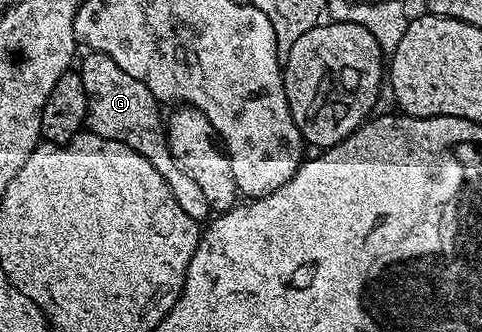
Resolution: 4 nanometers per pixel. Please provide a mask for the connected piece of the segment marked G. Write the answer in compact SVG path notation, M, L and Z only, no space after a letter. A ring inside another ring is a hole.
M89 52L86 55L81 66L79 62L79 73L83 80L83 92L87 92L88 129L107 140L127 144L127 148L151 160L151 168L155 168L155 172L159 172L159 176L167 180L179 208L183 208L183 212L187 212L191 220L199 224L204 223L211 214L207 195L199 189L198 182L191 180L191 176L183 172L179 160L175 160L175 156L171 154L169 141L165 135L167 122L163 114L161 118L162 107L157 97L149 91L147 84L135 80L135 76L127 76L127 72L123 72L123 68L119 68L119 64L111 60L111 56L96 52Z

